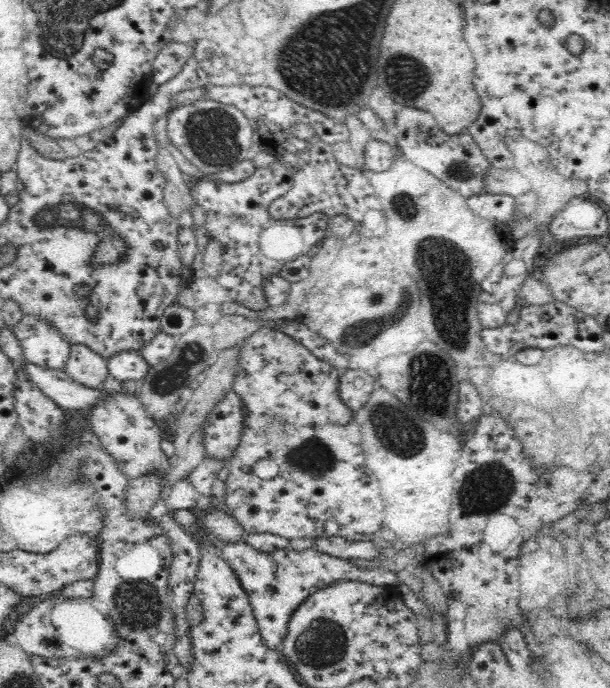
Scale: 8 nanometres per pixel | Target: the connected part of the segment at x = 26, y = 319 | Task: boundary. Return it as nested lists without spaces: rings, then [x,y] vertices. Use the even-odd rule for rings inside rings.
[[[11,313],[10,319],[27,362],[64,371],[70,358],[70,342],[34,314]]]

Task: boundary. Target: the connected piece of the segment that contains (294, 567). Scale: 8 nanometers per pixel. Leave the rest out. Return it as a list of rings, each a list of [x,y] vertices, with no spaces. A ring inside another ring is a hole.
[[[215,542],[215,552],[224,559],[228,566],[236,572],[236,577],[242,585],[253,606],[253,613],[257,620],[260,634],[268,648],[282,650],[282,638],[286,636],[287,624],[292,612],[304,602],[308,596],[317,590],[334,582],[356,580],[373,585],[395,585],[399,587],[396,574],[388,567],[358,568],[346,559],[333,557],[319,551],[310,543],[304,549],[296,552],[291,546],[282,550],[259,551],[248,543]]]

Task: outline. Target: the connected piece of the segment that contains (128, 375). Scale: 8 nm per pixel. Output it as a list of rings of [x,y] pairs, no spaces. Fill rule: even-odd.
[[[133,350],[114,354],[106,360],[109,374],[132,387],[138,386],[150,370],[146,360]]]

